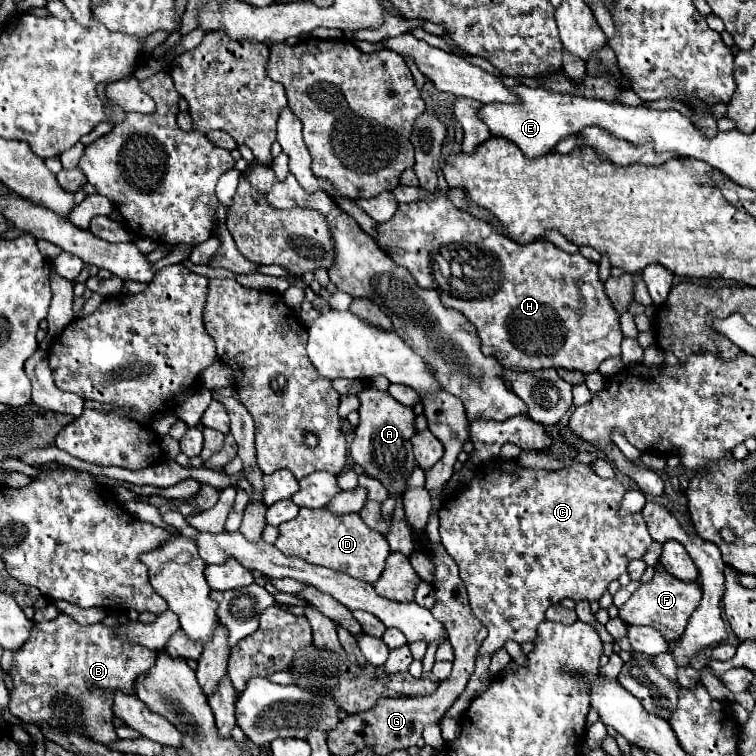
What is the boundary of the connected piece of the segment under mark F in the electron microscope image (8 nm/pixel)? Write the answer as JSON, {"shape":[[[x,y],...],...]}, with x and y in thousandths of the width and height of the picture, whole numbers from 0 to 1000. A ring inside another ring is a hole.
{"shape":[[[868,746],[865,751],[868,751],[865,765],[860,770],[849,772],[833,788],[833,794],[820,804],[820,817],[825,817],[825,823],[836,825],[836,828],[862,828],[862,831],[873,833],[884,849],[892,849],[892,847],[897,847],[897,841],[902,841],[902,836],[910,825],[910,817],[923,804],[923,799],[929,794],[929,780],[921,770],[902,770],[902,767],[886,762],[873,746]]]}

